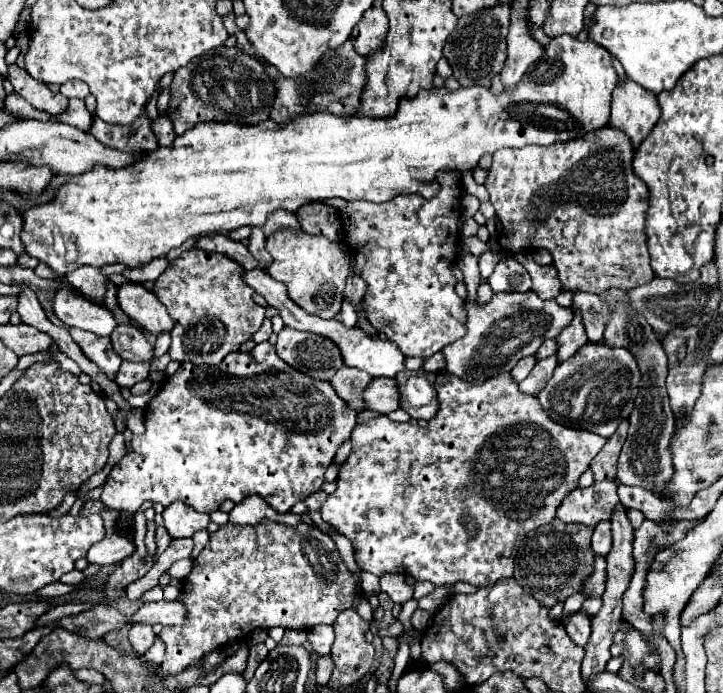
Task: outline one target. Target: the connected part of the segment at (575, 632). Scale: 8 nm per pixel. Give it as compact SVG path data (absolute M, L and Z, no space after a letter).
M579 612L563 622L569 636L575 640L575 644L581 644L581 646L585 646L587 640L589 640L589 632L591 632L589 624L591 624L589 618L585 614L579 614Z

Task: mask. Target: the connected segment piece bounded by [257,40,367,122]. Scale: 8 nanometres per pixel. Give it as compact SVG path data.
M351 40L337 46L335 50L325 52L325 56L309 70L307 76L319 78L321 82L297 82L297 78L285 78L275 66L267 60L257 58L267 64L267 76L275 84L275 100L271 104L269 118L273 122L287 122L299 114L313 114L313 112L331 112L331 114L353 114L361 104L361 90L365 88L365 64L367 58L353 50Z

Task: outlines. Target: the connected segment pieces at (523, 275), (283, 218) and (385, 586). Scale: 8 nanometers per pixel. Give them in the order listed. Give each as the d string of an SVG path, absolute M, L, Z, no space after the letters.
M501 260L493 274L489 276L489 286L493 294L499 292L529 292L531 290L531 276L517 260Z
M273 212L273 216L269 216L269 224L265 224L263 232L265 236L271 236L277 228L299 228L297 216L293 212Z
M401 574L381 576L381 590L387 592L387 596L397 604L405 604L413 598L413 588L405 584L405 576Z

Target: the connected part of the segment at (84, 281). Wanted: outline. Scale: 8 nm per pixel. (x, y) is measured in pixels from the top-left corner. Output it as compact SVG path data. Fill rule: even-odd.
M79 268L79 270L73 270L67 280L83 296L87 296L89 300L93 300L93 302L97 302L99 306L105 308L105 292L107 292L109 280L103 276L103 272L99 268Z

